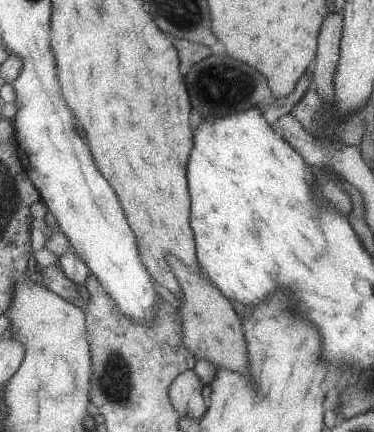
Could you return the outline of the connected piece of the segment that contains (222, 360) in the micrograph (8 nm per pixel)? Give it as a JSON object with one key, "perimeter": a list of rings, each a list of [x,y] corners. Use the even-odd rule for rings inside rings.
{"perimeter":[[[170,254],[168,258],[172,270],[176,274],[184,298],[181,318],[184,324],[184,341],[188,349],[198,360],[206,360],[213,364],[216,369],[232,370],[238,374],[250,374],[250,358],[248,358],[248,344],[246,341],[243,320],[230,304],[224,292],[217,288],[203,272],[190,270],[182,260]],[[203,358],[203,359],[202,359]]]}

